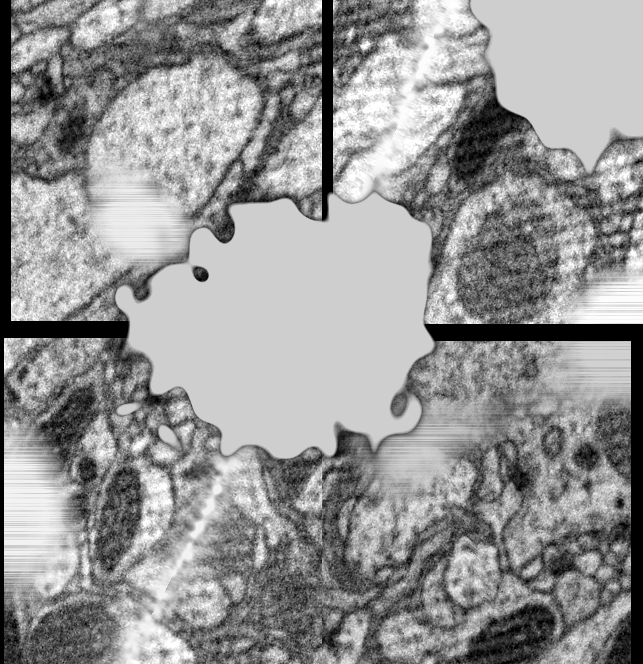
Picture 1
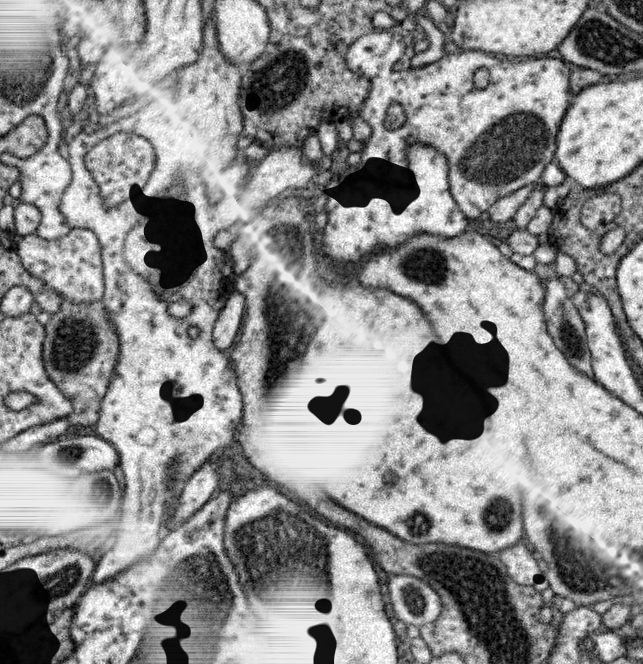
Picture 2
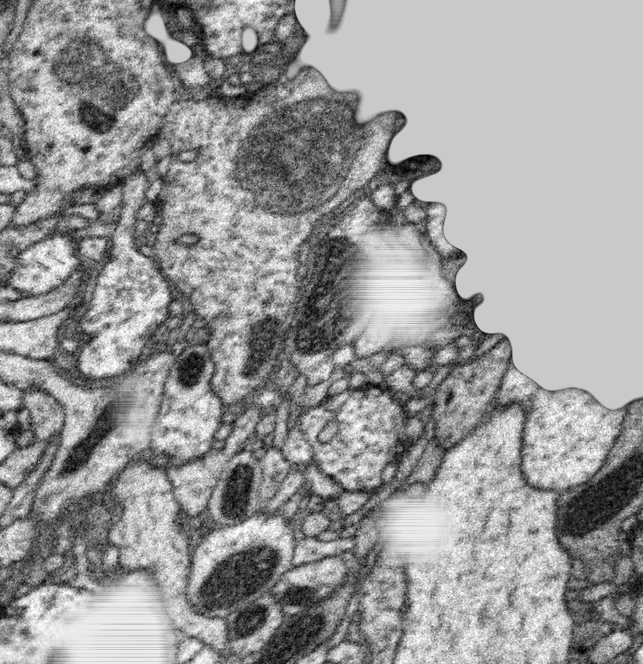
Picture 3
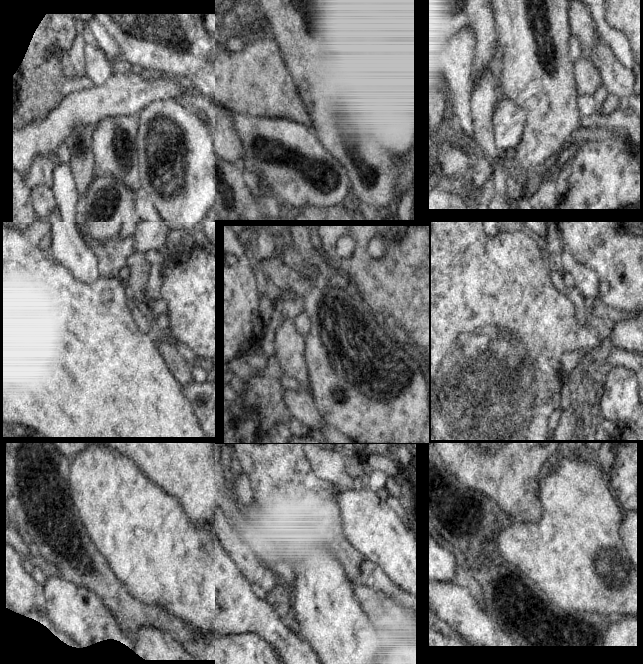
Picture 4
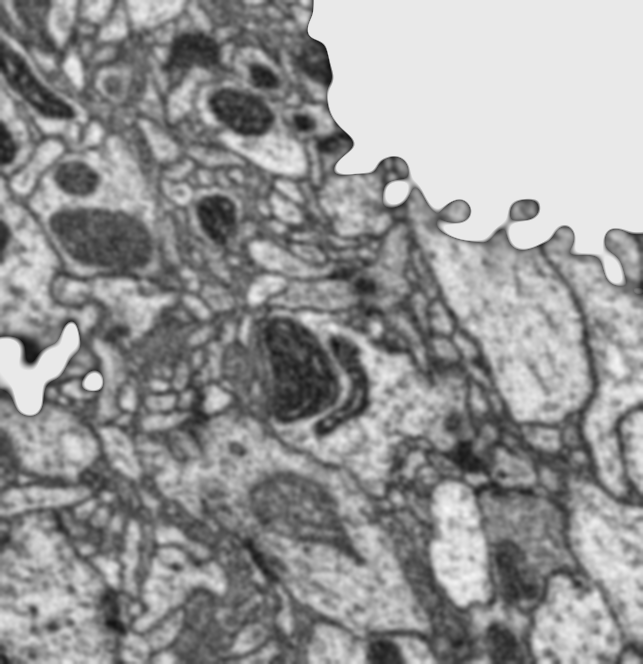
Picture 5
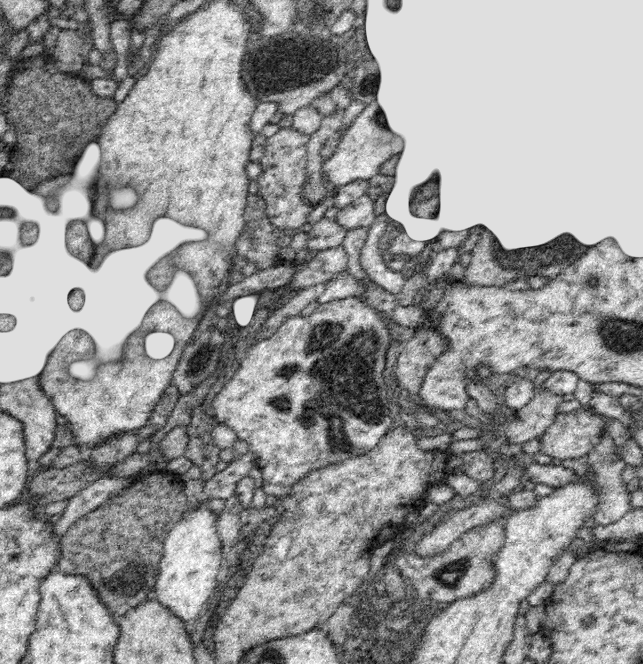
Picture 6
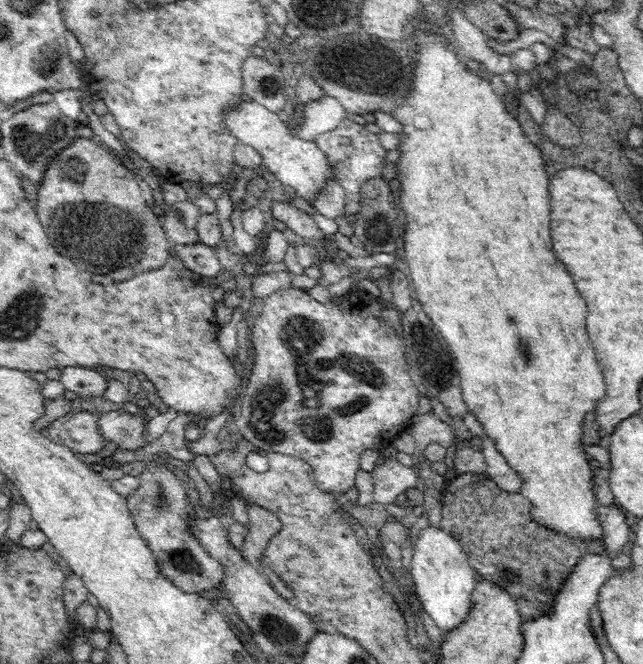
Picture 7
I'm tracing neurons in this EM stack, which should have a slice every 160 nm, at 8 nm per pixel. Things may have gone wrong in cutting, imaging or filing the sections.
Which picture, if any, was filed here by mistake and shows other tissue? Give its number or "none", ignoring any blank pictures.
2

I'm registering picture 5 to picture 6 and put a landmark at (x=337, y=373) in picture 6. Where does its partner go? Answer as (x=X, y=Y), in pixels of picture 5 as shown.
(x=305, y=373)

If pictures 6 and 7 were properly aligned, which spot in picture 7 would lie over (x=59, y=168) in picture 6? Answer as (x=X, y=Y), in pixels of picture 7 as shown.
(x=583, y=168)

